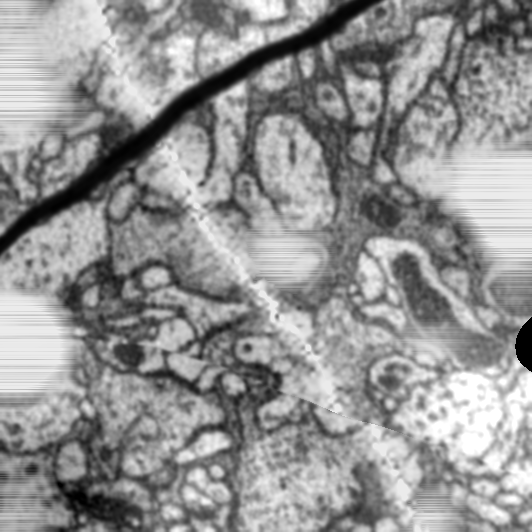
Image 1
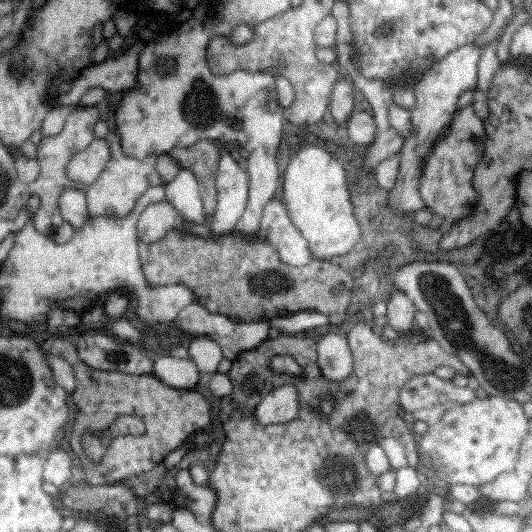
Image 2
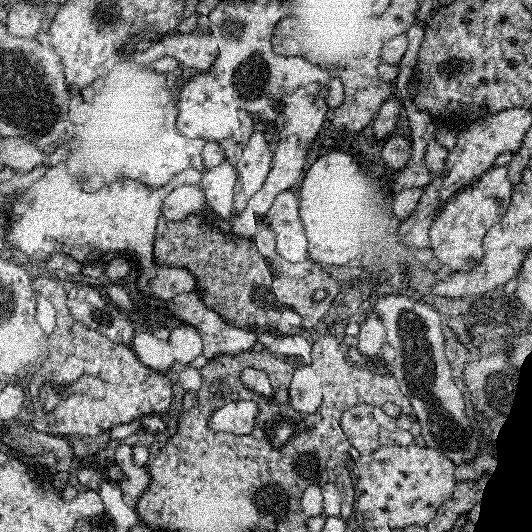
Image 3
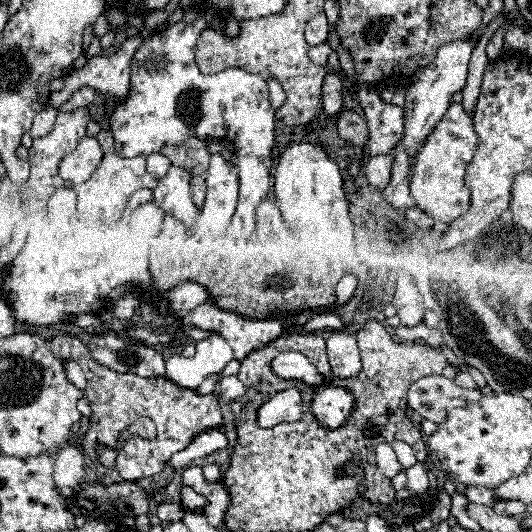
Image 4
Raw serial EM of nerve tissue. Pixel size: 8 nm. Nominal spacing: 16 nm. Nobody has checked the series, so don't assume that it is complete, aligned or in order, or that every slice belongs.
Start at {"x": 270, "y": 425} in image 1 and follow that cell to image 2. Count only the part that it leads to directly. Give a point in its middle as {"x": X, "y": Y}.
{"x": 282, "y": 406}

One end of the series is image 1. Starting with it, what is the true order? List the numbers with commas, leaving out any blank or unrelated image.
1, 4, 3, 2

